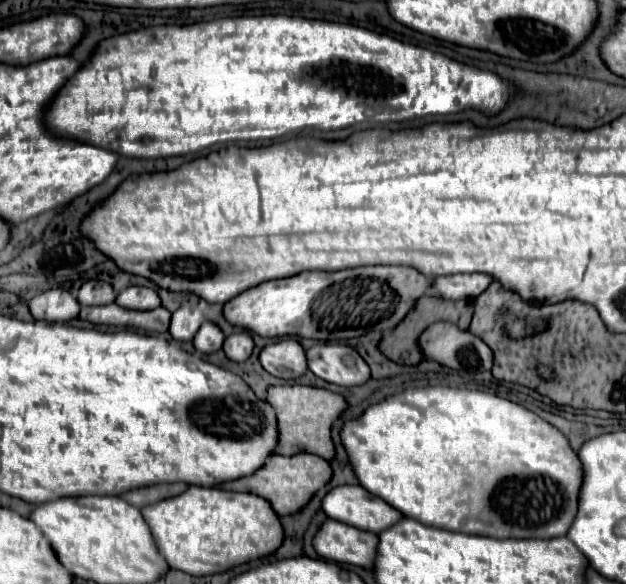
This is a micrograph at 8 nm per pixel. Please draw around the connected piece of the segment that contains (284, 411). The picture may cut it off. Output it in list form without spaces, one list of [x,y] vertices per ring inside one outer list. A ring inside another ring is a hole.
[[[284,384],[270,386],[264,398],[276,412],[278,420],[278,444],[274,448],[276,454],[292,456],[298,452],[310,452],[330,460],[334,456],[334,444],[330,438],[330,426],[346,408],[346,400],[340,394],[334,394],[324,388],[312,388],[304,384]]]

